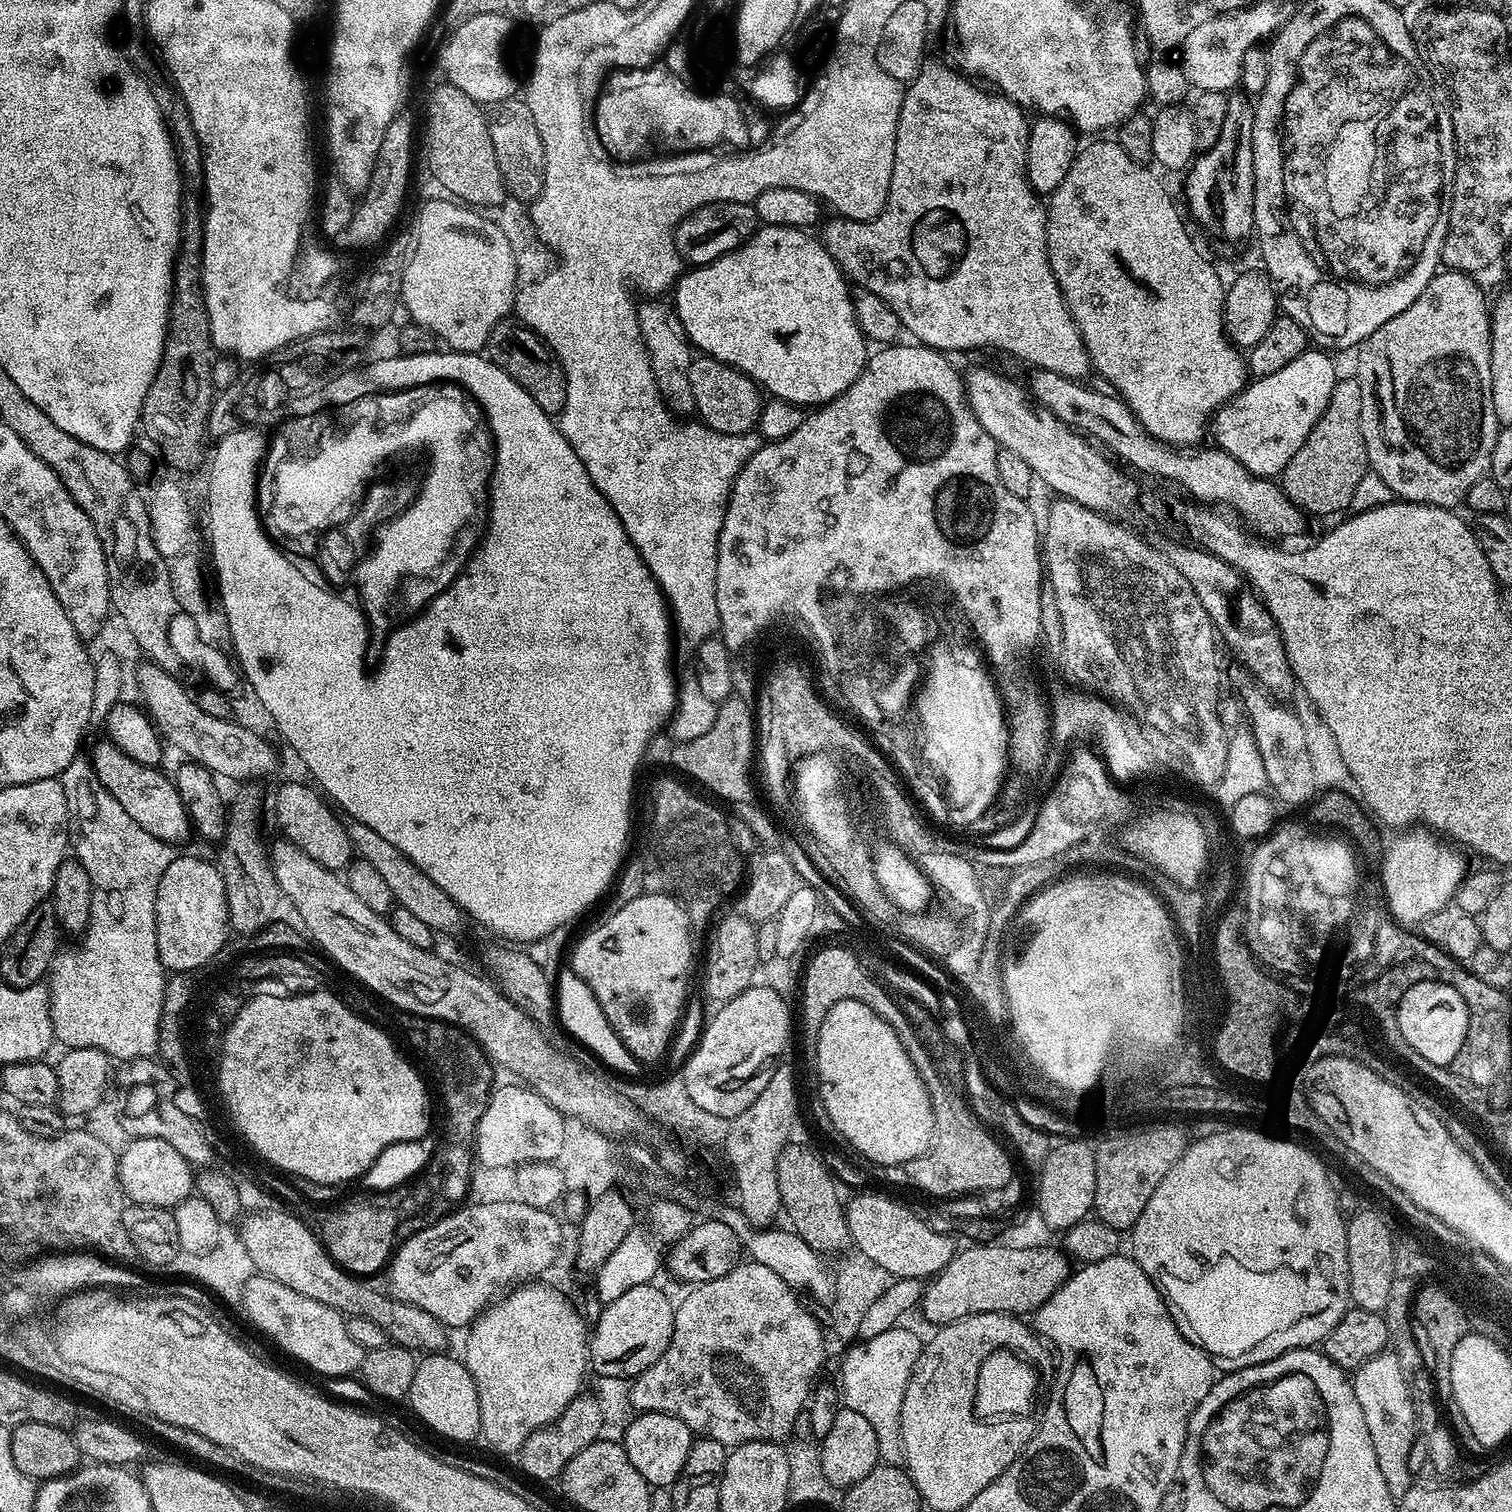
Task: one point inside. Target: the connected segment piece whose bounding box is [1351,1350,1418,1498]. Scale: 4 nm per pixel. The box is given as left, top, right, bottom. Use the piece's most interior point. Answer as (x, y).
(1390, 1416)

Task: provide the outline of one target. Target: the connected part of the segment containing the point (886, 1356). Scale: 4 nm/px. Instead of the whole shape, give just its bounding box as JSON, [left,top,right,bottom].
[840,1327,924,1467]

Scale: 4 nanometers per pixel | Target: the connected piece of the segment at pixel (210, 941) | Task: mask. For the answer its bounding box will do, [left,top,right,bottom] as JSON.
[156,855,230,973]

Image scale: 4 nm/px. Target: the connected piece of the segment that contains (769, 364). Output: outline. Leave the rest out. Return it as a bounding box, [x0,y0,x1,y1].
[674,224,870,406]

